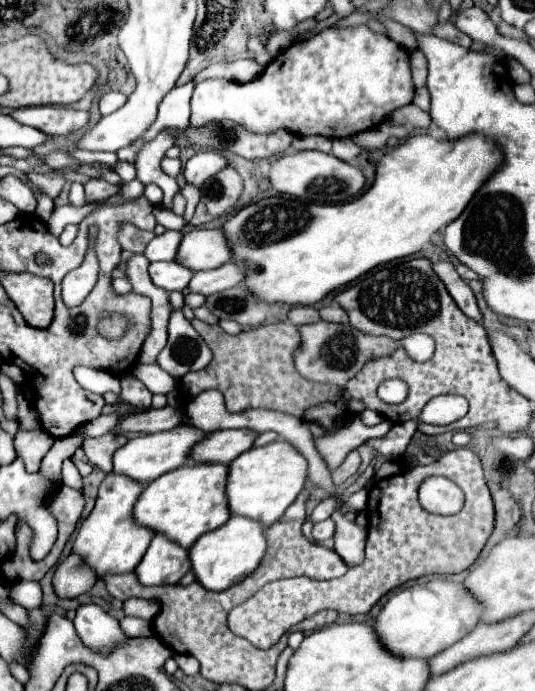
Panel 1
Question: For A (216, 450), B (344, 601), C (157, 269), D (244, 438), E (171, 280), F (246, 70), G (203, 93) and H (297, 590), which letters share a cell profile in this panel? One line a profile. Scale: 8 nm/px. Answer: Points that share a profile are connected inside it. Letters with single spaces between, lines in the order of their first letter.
A D
B H
C E
F
G

